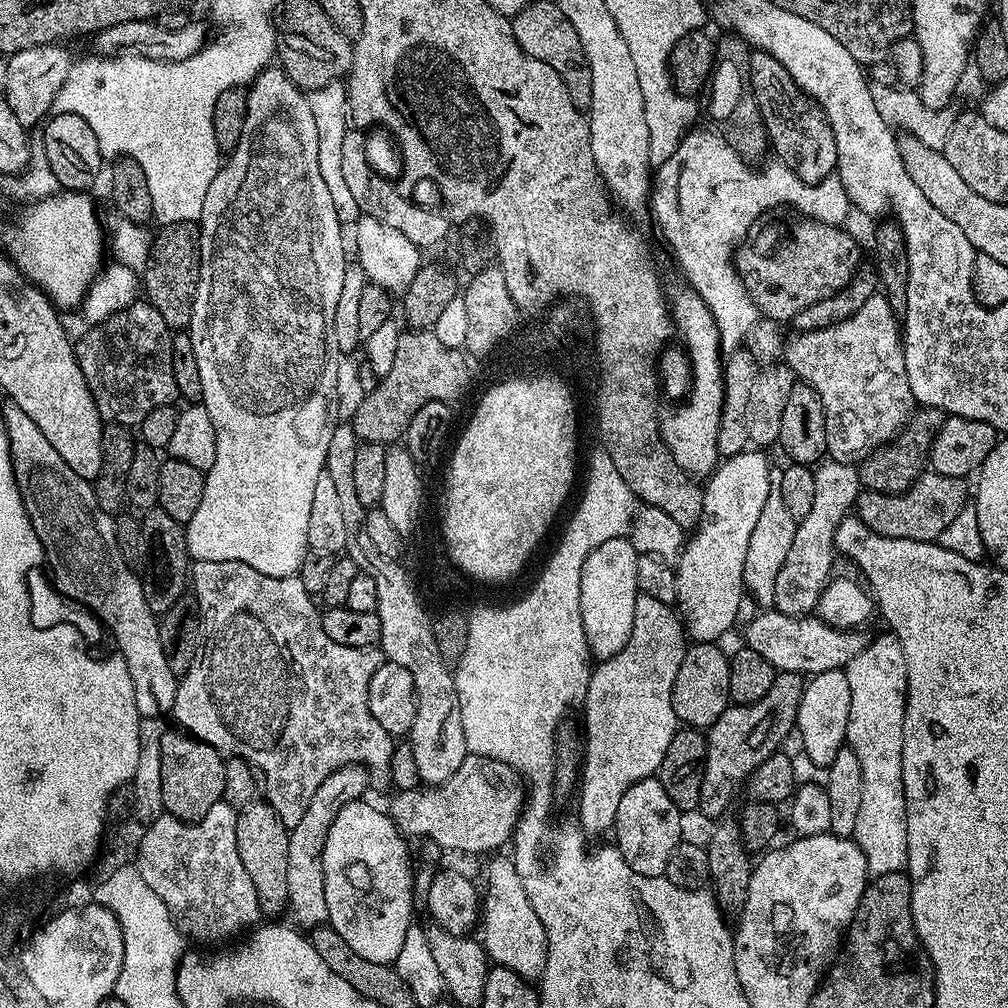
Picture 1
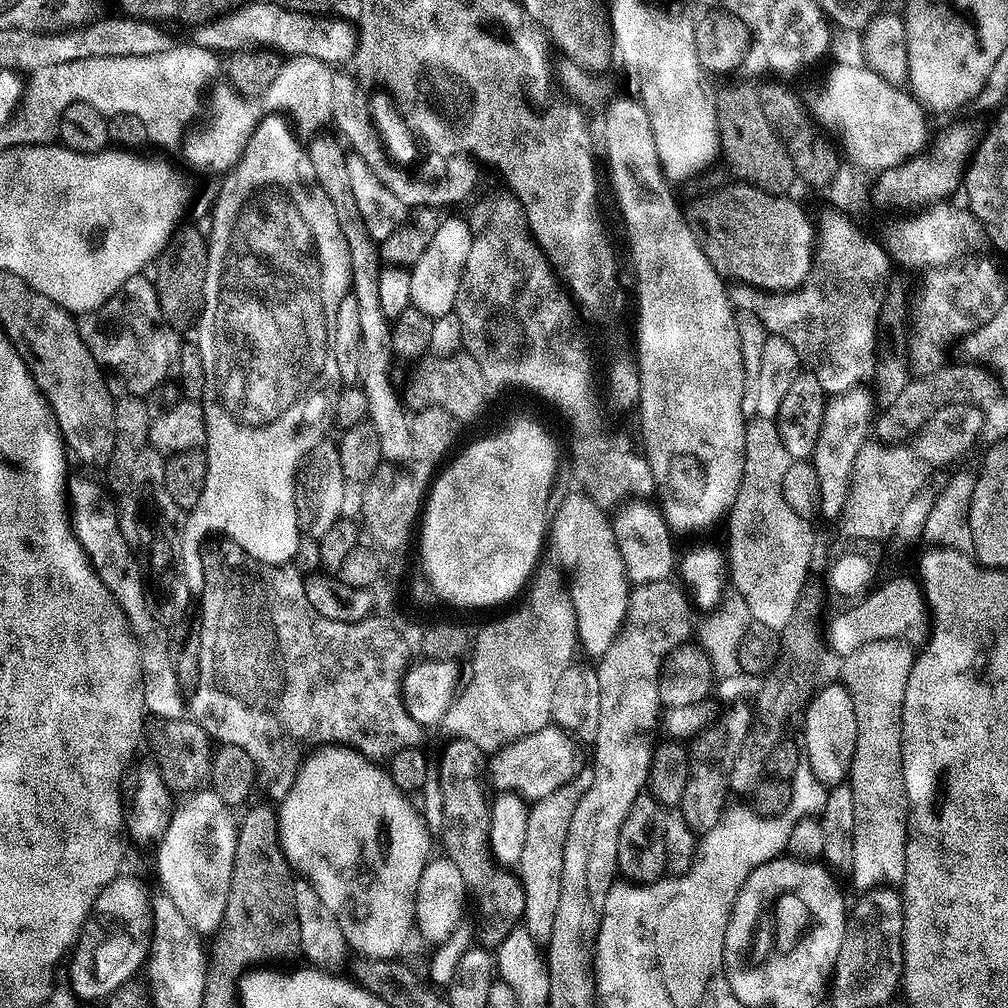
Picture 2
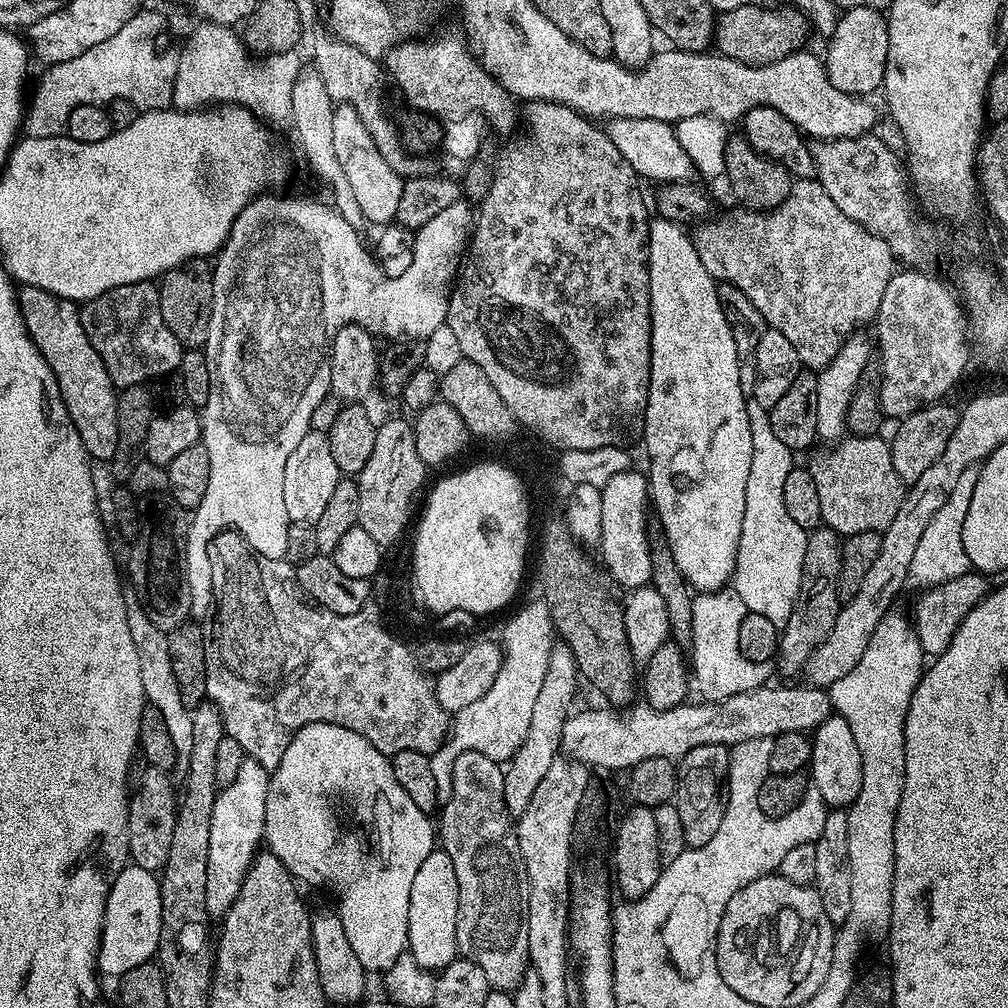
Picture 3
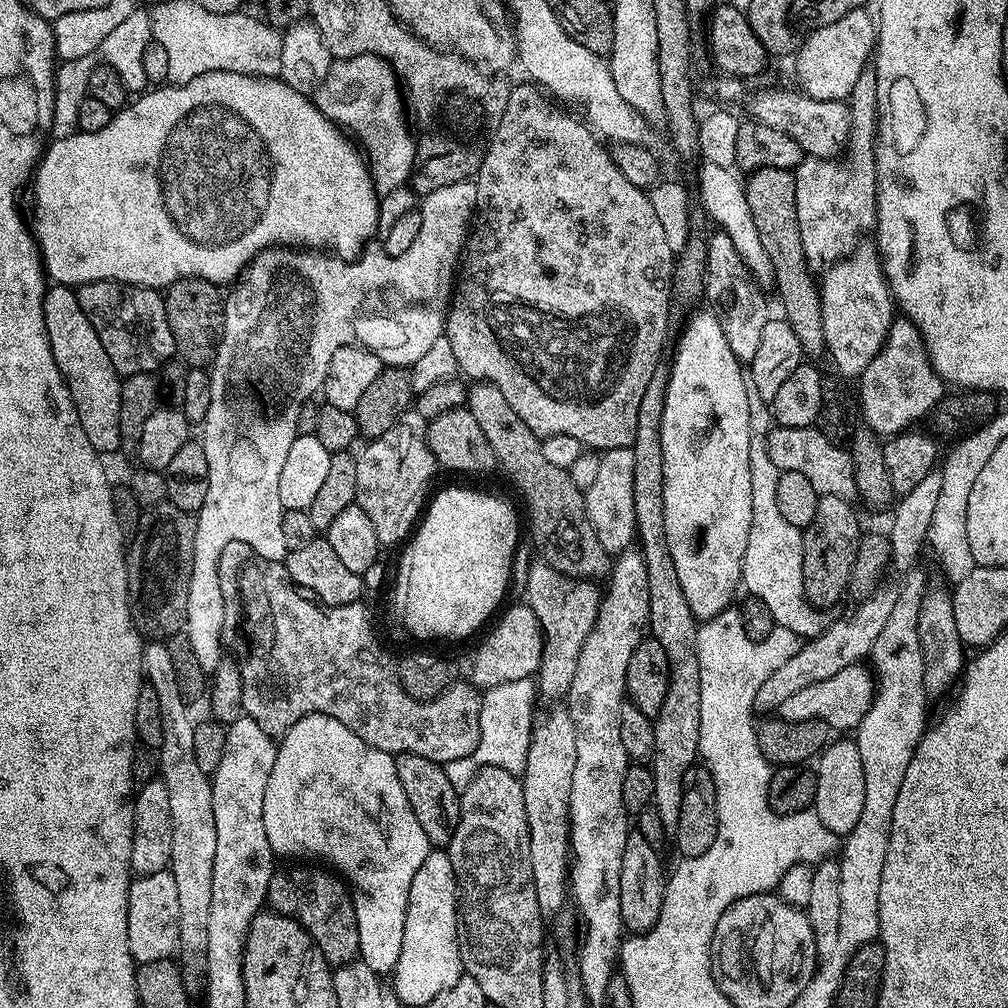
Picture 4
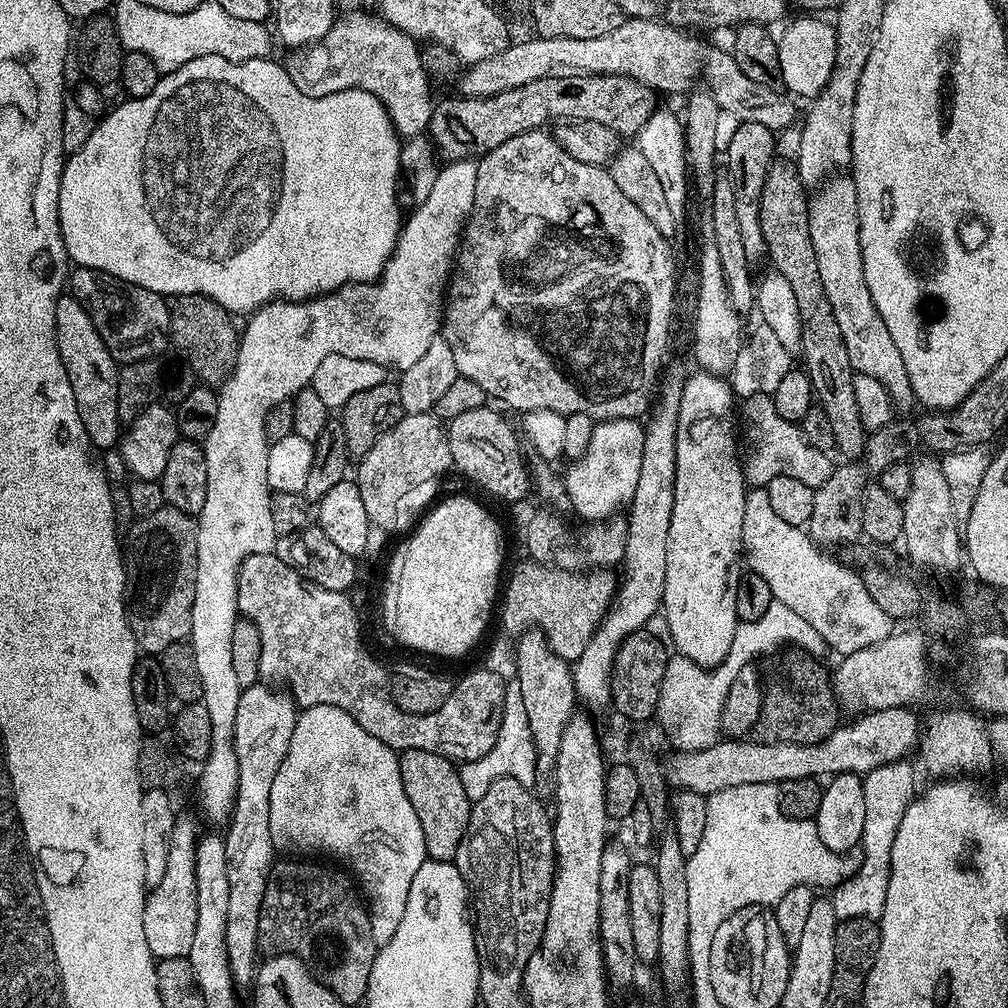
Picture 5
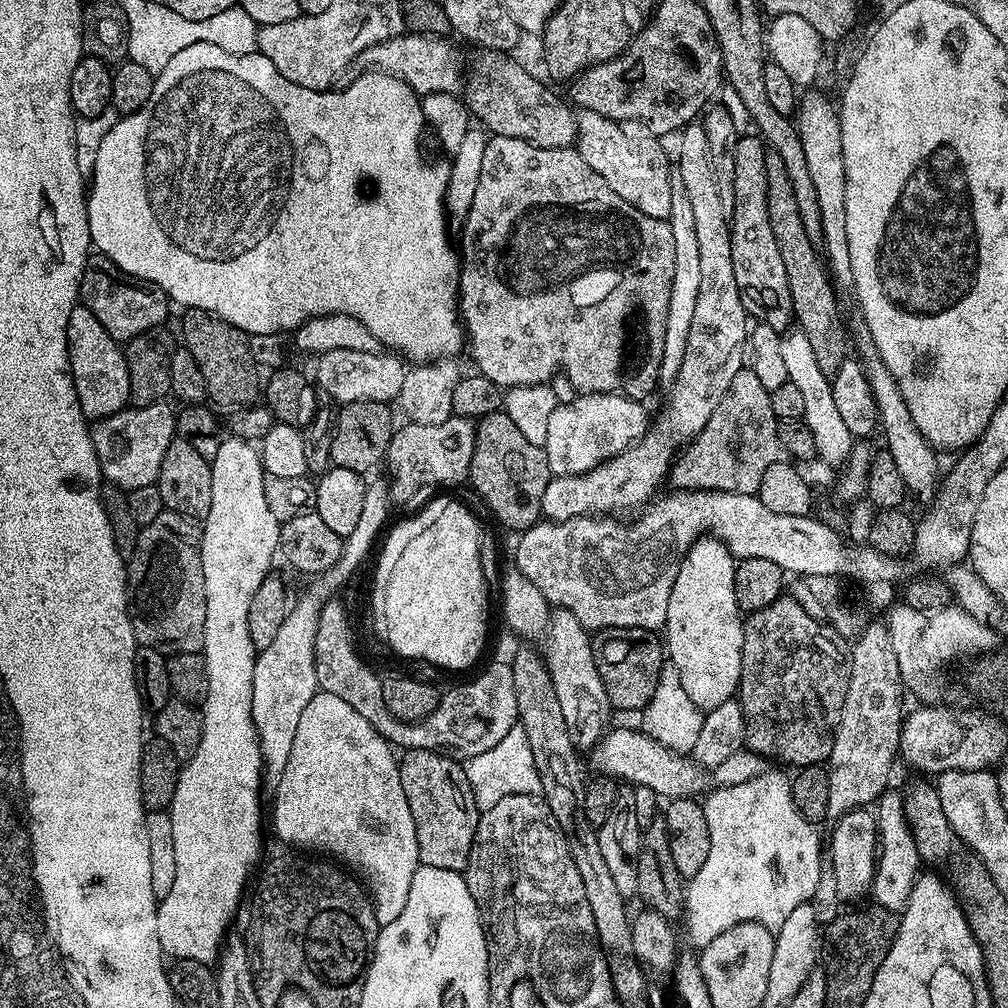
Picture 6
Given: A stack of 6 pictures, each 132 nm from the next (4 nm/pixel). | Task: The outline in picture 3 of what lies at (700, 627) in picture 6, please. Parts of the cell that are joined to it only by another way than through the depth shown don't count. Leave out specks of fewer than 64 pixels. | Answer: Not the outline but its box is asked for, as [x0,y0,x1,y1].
[642,218,754,593]

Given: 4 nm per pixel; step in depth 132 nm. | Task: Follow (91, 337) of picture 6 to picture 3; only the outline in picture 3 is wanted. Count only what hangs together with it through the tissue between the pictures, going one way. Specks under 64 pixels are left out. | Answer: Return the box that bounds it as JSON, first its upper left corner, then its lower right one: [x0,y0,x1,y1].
[18,284,120,461]

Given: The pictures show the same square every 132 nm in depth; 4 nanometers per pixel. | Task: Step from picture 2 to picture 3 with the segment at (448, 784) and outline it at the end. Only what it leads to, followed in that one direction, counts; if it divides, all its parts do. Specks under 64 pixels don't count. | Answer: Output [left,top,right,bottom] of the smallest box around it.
[438,751,530,992]

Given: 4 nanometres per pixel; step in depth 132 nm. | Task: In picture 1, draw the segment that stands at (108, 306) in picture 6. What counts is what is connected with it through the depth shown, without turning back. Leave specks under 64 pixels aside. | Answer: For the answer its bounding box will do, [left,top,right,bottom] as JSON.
[75,298,177,426]

